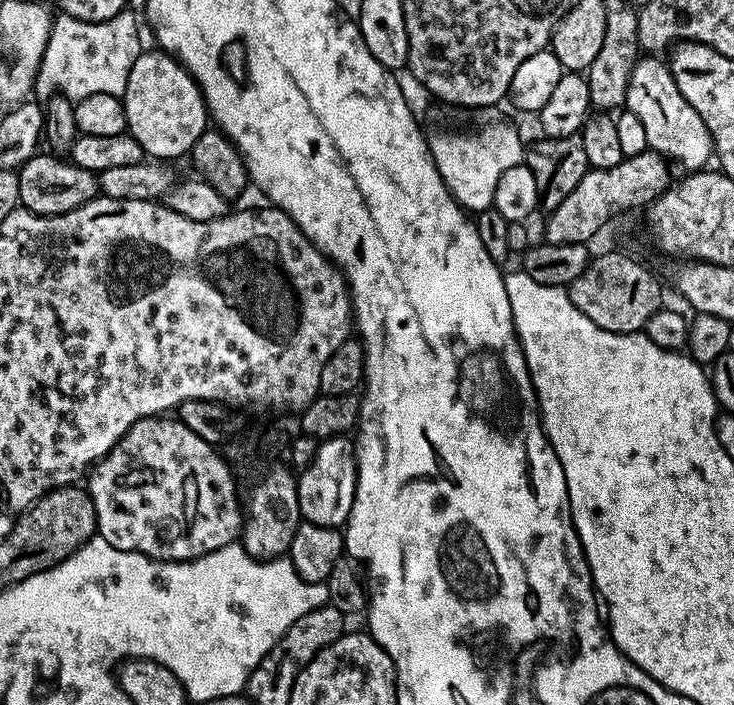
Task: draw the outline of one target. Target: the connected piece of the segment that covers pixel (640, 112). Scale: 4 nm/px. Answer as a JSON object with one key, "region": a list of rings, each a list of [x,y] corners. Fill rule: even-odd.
{"region":[[[648,54],[637,60],[631,75],[626,101],[627,111],[635,114],[646,129],[649,149],[667,158],[673,165],[681,164],[685,173],[691,174],[709,167],[708,159],[713,159],[714,145],[712,131],[702,122],[698,110],[686,102],[678,82],[674,82],[672,69],[663,59]]]}

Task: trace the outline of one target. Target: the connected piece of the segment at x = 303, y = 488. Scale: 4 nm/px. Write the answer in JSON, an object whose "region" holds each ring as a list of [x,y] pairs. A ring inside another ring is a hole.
{"region":[[[347,435],[332,436],[316,445],[314,462],[299,473],[296,489],[301,517],[314,526],[343,529],[356,493],[356,445]]]}

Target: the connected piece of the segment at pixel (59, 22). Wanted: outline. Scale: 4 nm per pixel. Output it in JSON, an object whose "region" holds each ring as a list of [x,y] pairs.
{"region":[[[133,9],[120,11],[114,18],[94,23],[61,13],[53,19],[43,62],[33,84],[33,97],[48,103],[57,91],[72,103],[93,94],[123,97],[131,67],[144,50]]]}

